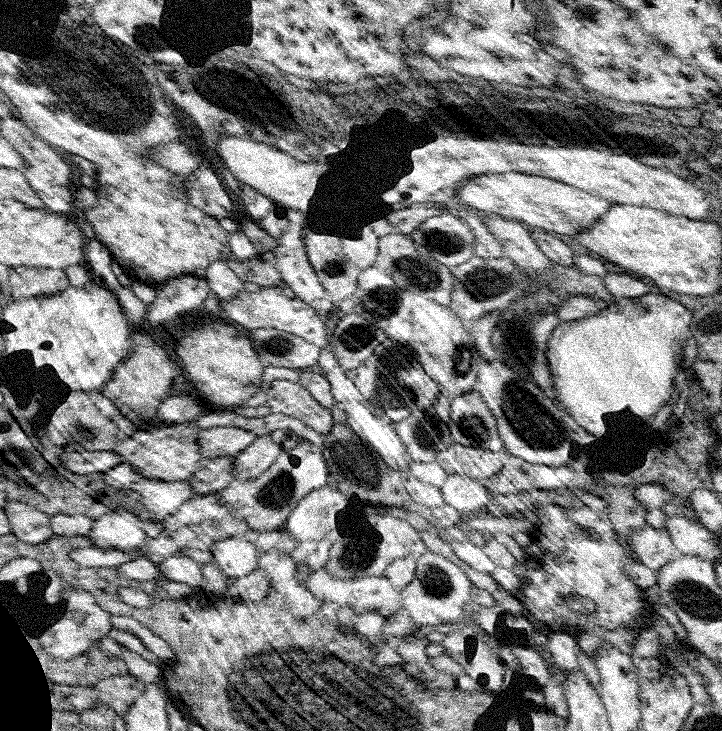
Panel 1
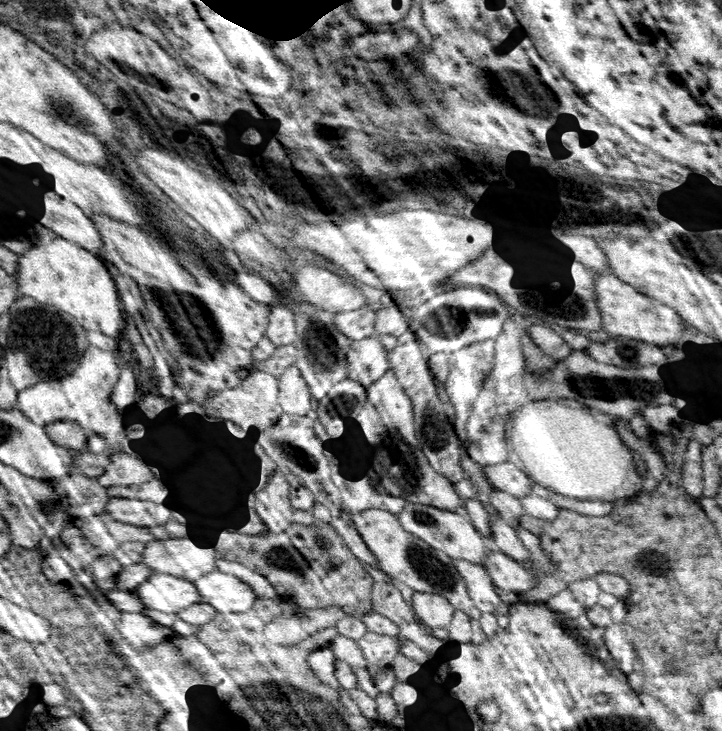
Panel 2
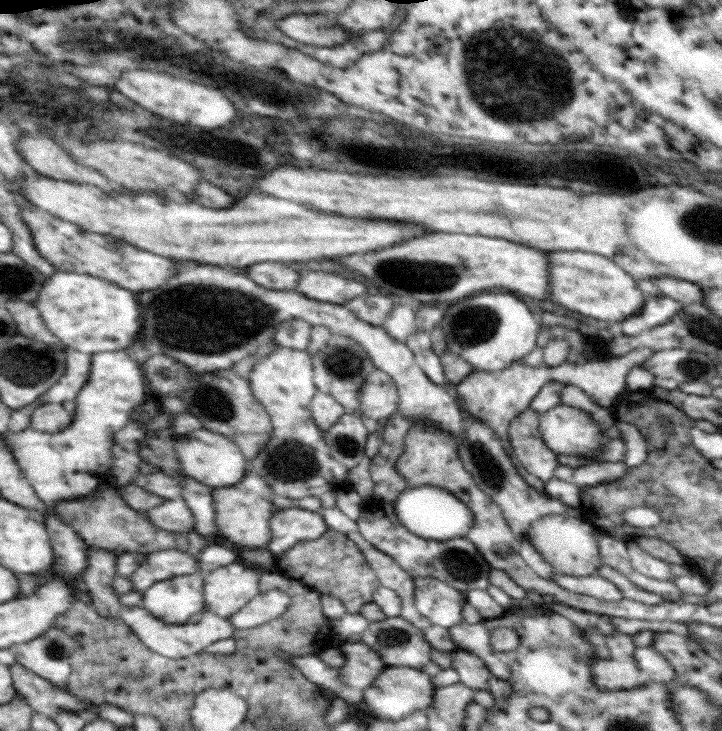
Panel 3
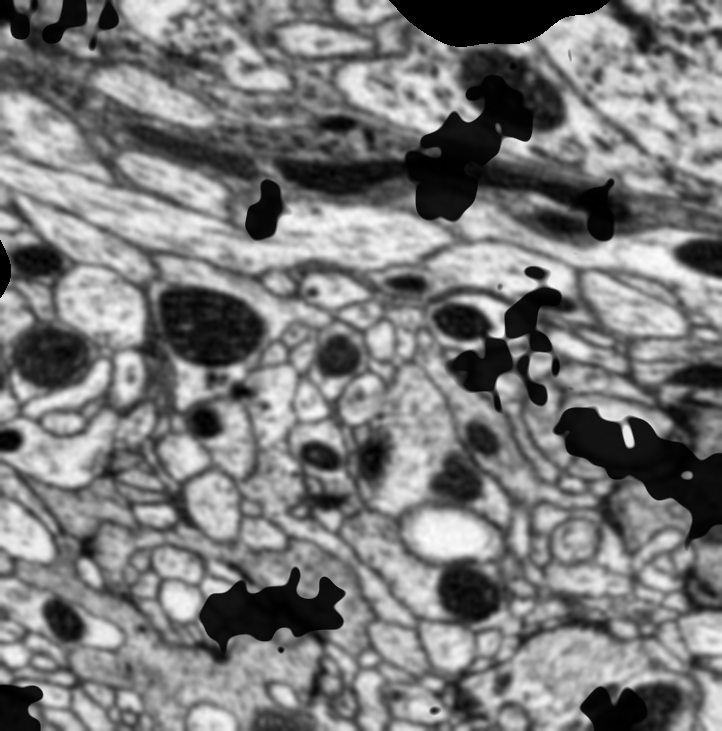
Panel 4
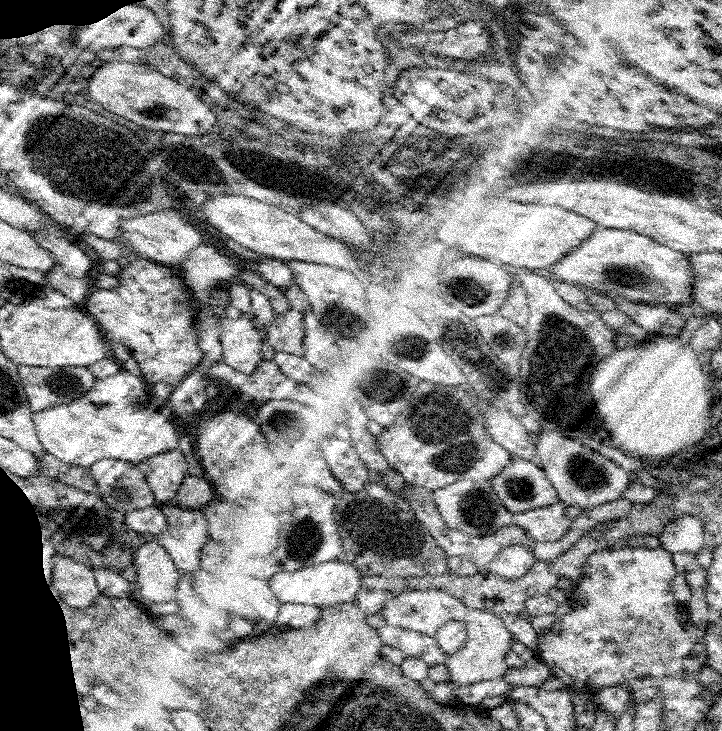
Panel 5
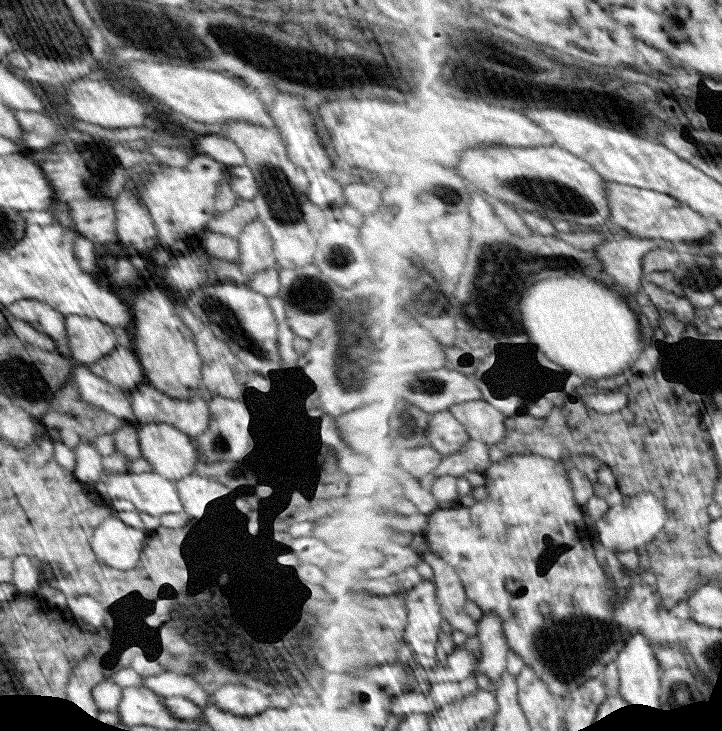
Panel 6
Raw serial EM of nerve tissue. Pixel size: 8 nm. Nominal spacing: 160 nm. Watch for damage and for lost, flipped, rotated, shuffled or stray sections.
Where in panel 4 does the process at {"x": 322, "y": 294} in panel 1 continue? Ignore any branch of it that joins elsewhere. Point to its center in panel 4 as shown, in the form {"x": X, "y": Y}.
{"x": 309, "y": 406}

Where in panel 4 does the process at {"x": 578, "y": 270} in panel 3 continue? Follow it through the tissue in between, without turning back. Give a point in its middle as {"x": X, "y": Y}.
{"x": 626, "y": 310}

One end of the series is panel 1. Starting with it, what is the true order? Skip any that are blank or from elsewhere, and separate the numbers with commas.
1, 5, 6, 2, 4, 3

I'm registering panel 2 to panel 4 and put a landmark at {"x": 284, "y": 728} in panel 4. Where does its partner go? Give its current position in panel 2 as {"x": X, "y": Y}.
{"x": 289, "y": 714}

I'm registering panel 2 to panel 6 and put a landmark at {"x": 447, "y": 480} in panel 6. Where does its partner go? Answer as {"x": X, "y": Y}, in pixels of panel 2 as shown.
{"x": 467, "y": 618}

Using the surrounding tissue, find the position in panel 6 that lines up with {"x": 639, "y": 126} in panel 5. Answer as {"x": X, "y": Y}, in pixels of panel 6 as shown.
{"x": 596, "y": 56}

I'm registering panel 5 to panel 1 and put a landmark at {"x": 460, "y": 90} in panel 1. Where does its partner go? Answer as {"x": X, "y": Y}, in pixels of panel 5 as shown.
{"x": 473, "y": 148}

